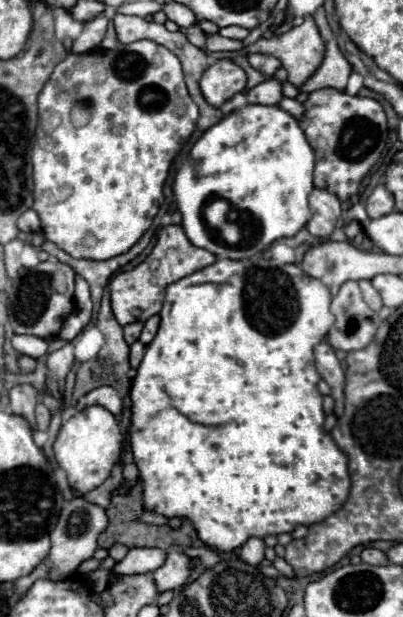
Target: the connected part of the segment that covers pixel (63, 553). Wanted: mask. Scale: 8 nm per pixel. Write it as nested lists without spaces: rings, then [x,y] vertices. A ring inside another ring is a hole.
[[[77,496],[77,498],[69,500],[63,506],[63,510],[59,514],[59,522],[57,522],[57,526],[55,526],[55,530],[51,534],[51,550],[49,550],[49,554],[39,562],[39,566],[33,572],[29,572],[29,574],[25,574],[25,576],[21,576],[17,580],[19,598],[23,598],[25,592],[31,588],[31,584],[35,580],[39,580],[39,578],[65,580],[67,576],[71,576],[83,560],[87,560],[87,558],[91,558],[95,554],[97,538],[107,528],[107,524],[109,524],[109,518],[107,518],[105,508],[101,508],[101,506],[93,504],[93,502],[87,502],[83,496]]]

